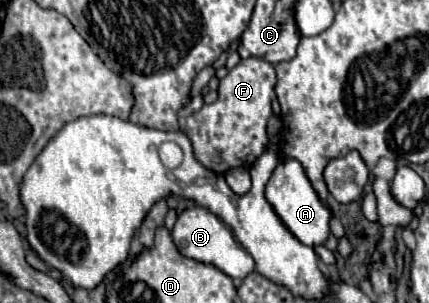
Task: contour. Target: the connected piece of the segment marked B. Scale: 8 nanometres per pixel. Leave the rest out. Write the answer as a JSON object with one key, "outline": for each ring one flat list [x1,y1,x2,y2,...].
{"outline":[[193,206,193,208,183,210,175,222,171,236,183,256,205,262,205,264,213,264,215,268,219,268,231,278,243,280,255,270,255,260,251,258,251,254,245,248,241,248,241,244,233,238,231,230,203,206]]}

